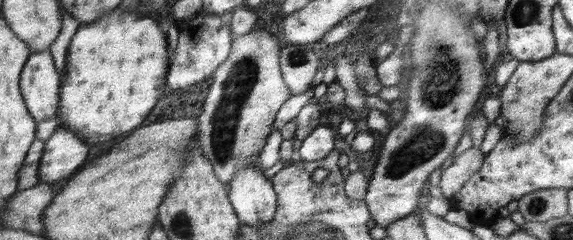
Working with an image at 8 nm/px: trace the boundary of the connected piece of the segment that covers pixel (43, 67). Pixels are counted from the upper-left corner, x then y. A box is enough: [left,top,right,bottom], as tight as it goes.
[22,50,62,121]

